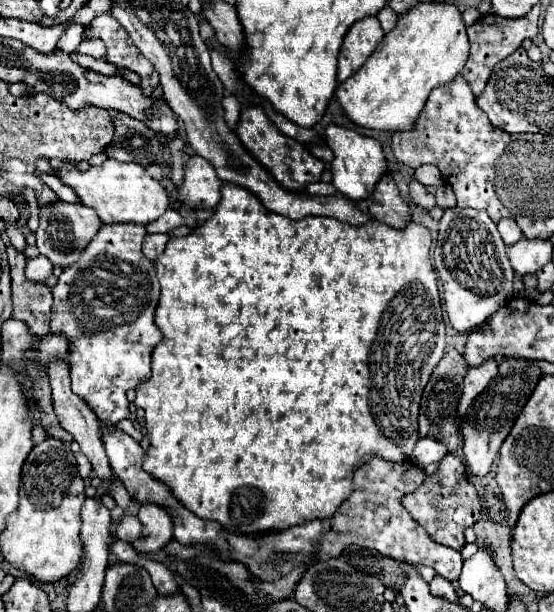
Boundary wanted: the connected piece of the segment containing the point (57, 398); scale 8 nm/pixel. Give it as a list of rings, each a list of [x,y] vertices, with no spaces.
[[[51,361],[49,365],[49,381],[51,381],[51,389],[53,389],[53,405],[55,405],[55,413],[57,413],[57,419],[61,423],[61,427],[65,431],[69,431],[73,435],[73,439],[79,443],[81,451],[87,455],[87,459],[91,461],[93,465],[93,471],[95,475],[101,479],[101,481],[109,481],[113,483],[117,477],[111,469],[111,465],[107,463],[107,455],[105,455],[105,449],[103,449],[103,443],[101,443],[101,435],[99,435],[99,423],[93,415],[93,411],[87,407],[87,403],[83,403],[83,399],[79,399],[79,395],[75,395],[71,391],[71,379],[69,379],[69,367],[63,363],[63,361]]]

